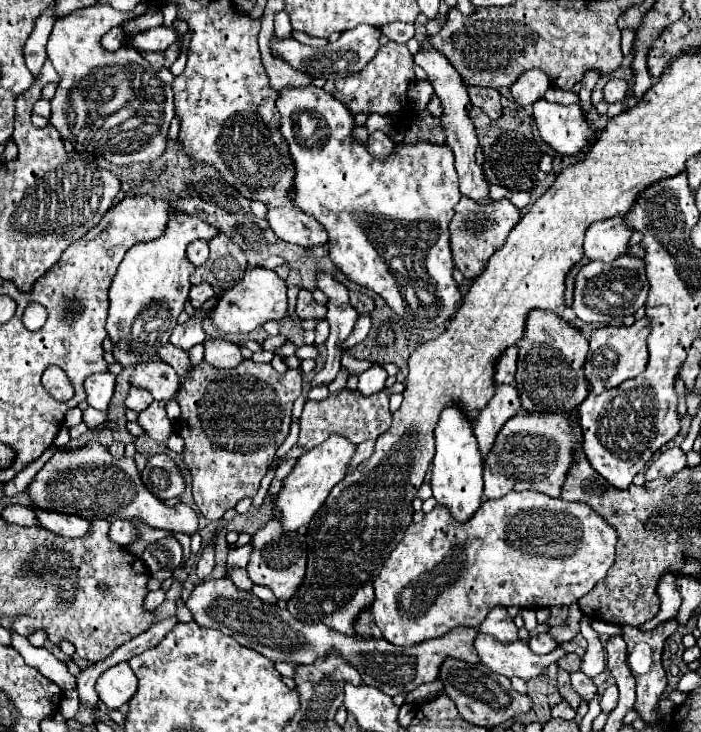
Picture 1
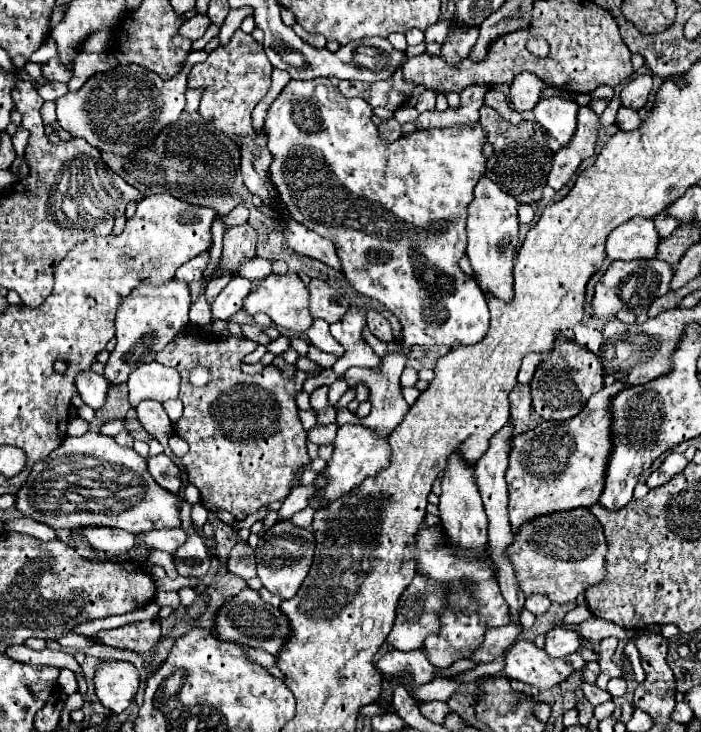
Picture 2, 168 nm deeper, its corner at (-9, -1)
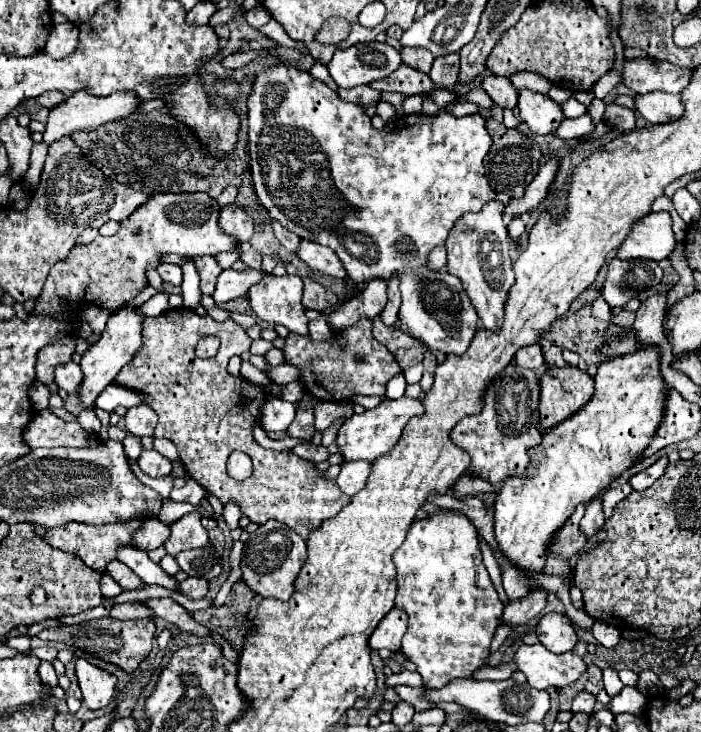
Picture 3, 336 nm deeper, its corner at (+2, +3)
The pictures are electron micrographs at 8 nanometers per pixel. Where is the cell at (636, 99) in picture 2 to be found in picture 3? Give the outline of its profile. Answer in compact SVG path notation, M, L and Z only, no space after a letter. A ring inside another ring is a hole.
M650 92L636 96L636 110L650 122L650 124L668 124L678 120L684 112L682 96L680 94L666 94L666 92Z

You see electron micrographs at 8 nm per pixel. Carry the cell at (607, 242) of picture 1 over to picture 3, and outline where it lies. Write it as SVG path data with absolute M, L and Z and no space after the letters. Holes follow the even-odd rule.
M650 212L640 222L636 222L628 234L628 238L620 244L616 256L618 258L648 258L648 260L664 260L676 246L676 238L672 232L672 218L668 212Z

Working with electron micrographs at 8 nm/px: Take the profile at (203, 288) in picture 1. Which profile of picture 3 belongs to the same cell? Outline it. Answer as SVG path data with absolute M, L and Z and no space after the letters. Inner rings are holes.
M196 256L192 260L194 260L194 266L200 274L200 290L204 294L212 294L216 288L216 278L222 272L222 268L218 266L216 258L212 258L212 256Z

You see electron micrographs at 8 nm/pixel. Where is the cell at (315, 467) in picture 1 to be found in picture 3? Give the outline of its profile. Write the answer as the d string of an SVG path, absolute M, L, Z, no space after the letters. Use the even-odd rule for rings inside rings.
M402 396L398 400L388 400L386 398L376 408L366 410L362 414L354 414L350 420L346 420L342 424L342 428L338 430L336 444L344 452L346 460L368 460L368 462L374 462L382 454L392 450L392 446L400 440L400 434L402 434L404 426L408 424L408 420L414 418L414 416L422 416L422 414L424 414L424 406L416 398L408 398L408 396Z

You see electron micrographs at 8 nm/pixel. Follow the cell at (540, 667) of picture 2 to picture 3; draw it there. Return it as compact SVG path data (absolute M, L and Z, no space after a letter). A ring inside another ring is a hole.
M522 644L514 660L518 668L526 674L528 684L540 690L546 690L550 686L570 686L586 672L586 664L580 656L576 656L574 652L554 654L548 648L544 648L544 644Z

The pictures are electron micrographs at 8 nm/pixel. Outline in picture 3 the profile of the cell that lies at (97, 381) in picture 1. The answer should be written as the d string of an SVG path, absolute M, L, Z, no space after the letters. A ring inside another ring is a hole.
M68 362L68 364L60 364L54 368L54 382L58 384L58 388L66 390L68 394L76 394L78 386L82 380L82 370L76 362Z

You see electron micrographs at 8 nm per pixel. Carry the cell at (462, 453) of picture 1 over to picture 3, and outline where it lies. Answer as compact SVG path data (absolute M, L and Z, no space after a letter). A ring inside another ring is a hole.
M440 510L426 520L416 520L404 540L404 544L392 554L396 566L396 606L408 616L408 630L402 638L402 652L416 664L416 672L422 676L428 690L444 688L456 678L472 678L474 670L486 664L490 656L492 636L502 622L504 604L498 600L494 584L482 564L478 548L478 534L470 520L452 510Z

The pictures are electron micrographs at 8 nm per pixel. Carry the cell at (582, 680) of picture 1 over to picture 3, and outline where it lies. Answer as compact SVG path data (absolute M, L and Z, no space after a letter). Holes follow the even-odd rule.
M580 692L576 698L574 698L574 704L572 704L572 712L584 712L588 716L594 716L594 704L596 704L596 696L592 696L590 692Z

